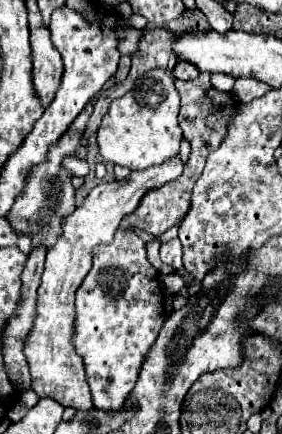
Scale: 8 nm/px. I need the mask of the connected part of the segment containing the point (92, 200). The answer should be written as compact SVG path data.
M176 156L168 160L168 164L160 164L144 172L130 172L130 176L120 182L100 182L88 192L84 202L70 216L64 218L62 234L46 254L46 268L38 288L38 314L24 348L32 374L32 388L40 398L48 396L62 406L74 406L76 410L92 408L92 396L84 376L84 364L78 352L72 348L76 314L74 294L92 266L94 246L112 242L120 220L140 204L140 198L146 194L146 190L172 182L182 174L182 168L184 164Z

